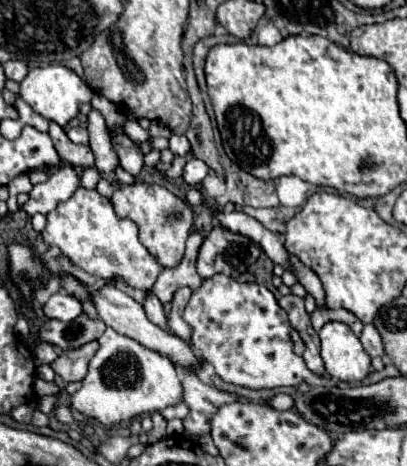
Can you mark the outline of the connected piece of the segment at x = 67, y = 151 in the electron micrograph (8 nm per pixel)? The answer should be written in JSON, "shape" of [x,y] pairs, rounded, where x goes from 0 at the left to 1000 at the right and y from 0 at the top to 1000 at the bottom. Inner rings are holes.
{"shape":[[[125,262],[120,292],[125,292],[125,300],[135,309],[135,322],[140,322],[140,330],[145,330],[145,339],[155,348],[170,348],[170,352],[179,352],[189,361],[194,356],[204,356],[204,361],[229,356],[229,326],[224,326],[224,318],[219,313],[199,313],[199,309],[179,309],[145,266]]]}

